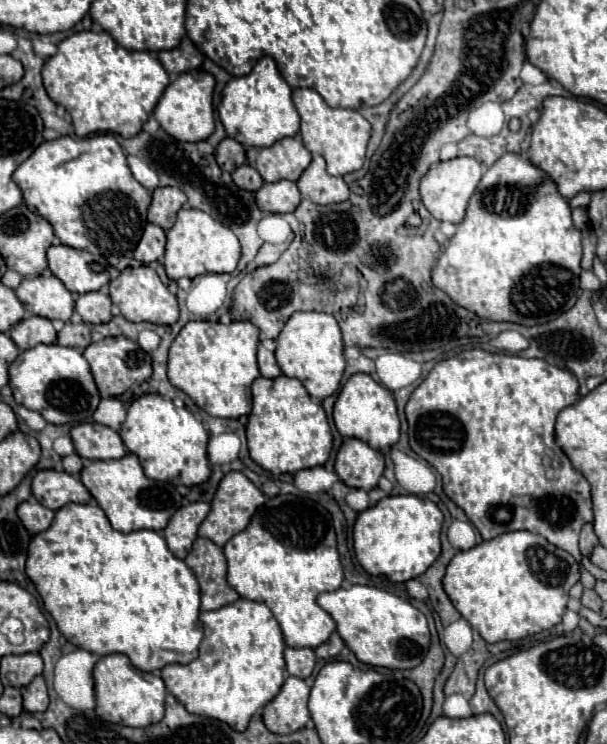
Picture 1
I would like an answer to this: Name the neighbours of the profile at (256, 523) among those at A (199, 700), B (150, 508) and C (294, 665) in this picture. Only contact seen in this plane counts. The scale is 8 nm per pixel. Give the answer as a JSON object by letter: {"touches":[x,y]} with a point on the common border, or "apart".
{"A":{"touches":[272,616]},"B":"apart","C":{"touches":[300,647]}}

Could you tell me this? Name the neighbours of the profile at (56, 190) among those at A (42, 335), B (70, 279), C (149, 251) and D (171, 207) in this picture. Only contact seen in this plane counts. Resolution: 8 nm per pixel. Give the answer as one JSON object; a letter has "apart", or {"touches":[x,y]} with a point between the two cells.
{"A":"apart","B":{"touches":[82,249]},"C":{"touches":[140,239]},"D":{"touches":[148,207]}}

